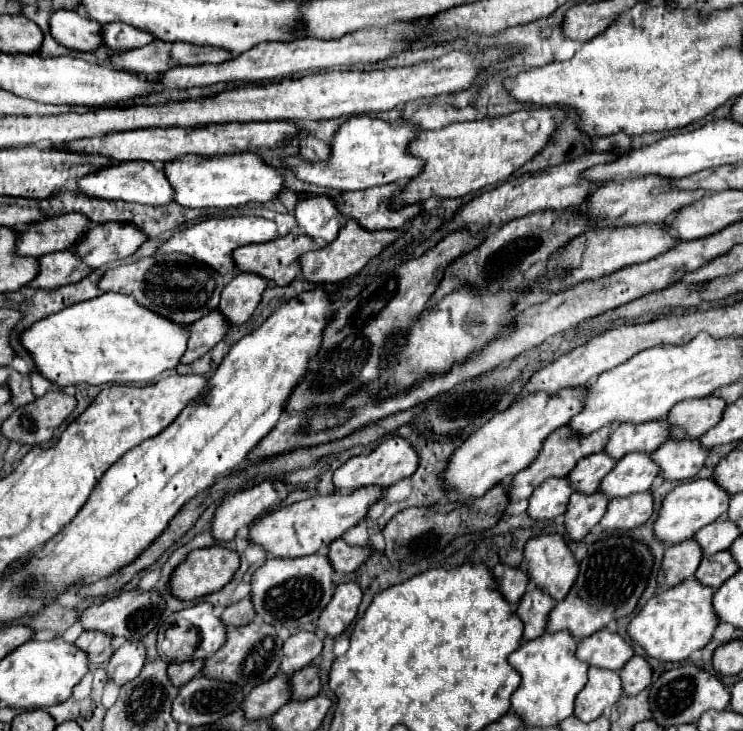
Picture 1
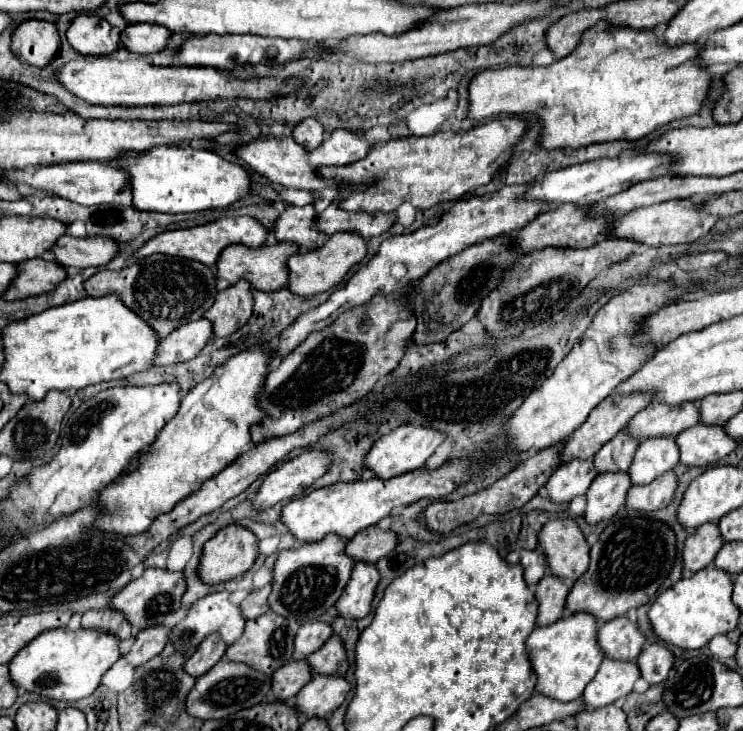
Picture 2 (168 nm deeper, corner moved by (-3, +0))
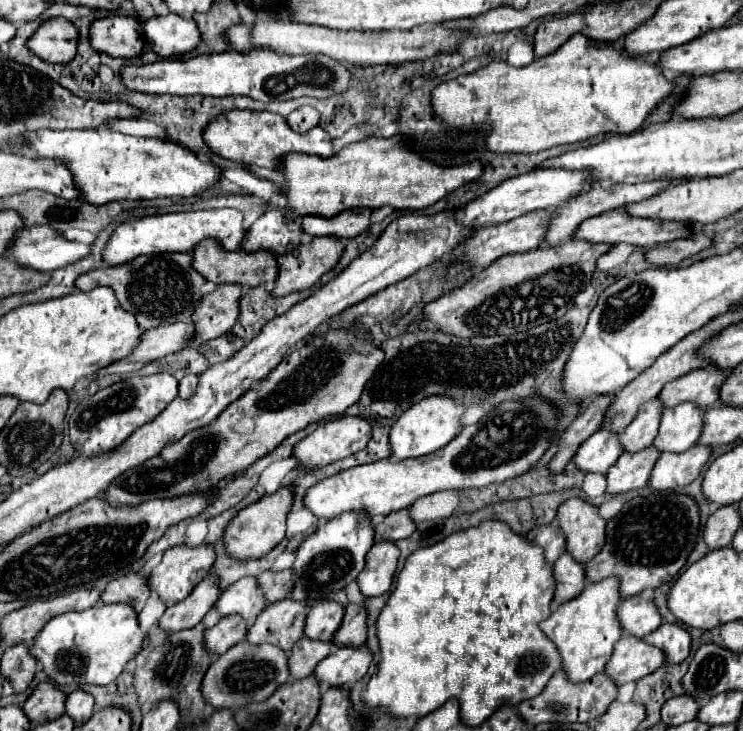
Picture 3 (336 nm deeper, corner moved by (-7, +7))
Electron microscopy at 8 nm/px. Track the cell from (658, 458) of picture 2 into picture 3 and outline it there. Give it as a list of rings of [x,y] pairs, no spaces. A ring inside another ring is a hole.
[[[684,402],[670,410],[664,410],[658,436],[652,446],[658,452],[680,454],[696,444],[702,432],[702,412],[698,406]]]

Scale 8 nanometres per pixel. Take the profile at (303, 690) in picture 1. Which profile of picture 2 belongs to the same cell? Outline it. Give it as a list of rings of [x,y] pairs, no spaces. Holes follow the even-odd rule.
[[[332,635],[316,653],[308,657],[308,663],[320,675],[344,675],[348,671],[348,657],[342,639]]]

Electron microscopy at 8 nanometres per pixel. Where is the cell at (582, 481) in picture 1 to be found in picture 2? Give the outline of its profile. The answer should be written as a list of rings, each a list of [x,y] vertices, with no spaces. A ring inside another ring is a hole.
[[[626,427],[618,431],[618,435],[594,455],[594,465],[598,473],[628,471],[632,465],[632,457],[636,453],[636,445],[640,445],[640,441],[630,437]]]

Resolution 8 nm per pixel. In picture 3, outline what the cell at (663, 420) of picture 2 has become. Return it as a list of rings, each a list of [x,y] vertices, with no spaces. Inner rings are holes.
[[[692,370],[686,376],[668,382],[658,400],[662,402],[662,408],[672,408],[684,402],[694,402],[700,408],[710,408],[718,400],[720,384],[724,382],[726,374],[720,374],[720,370]]]

